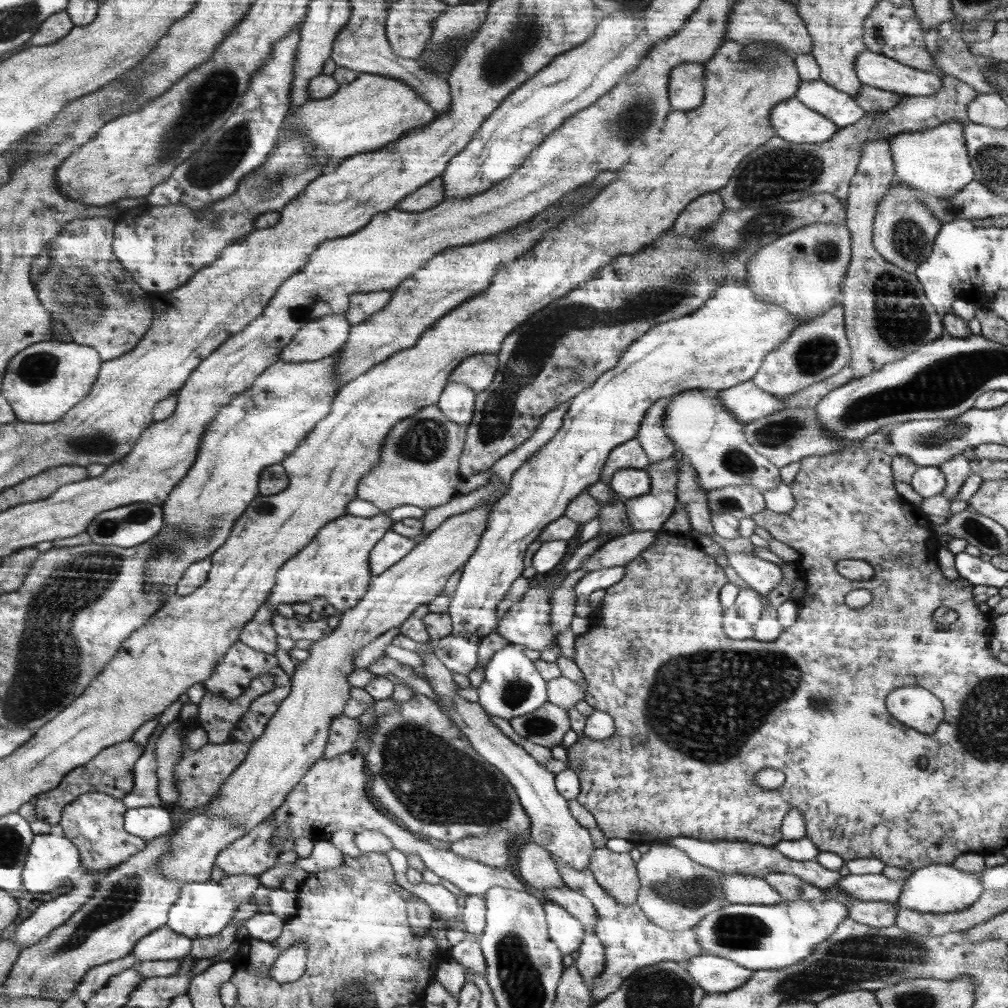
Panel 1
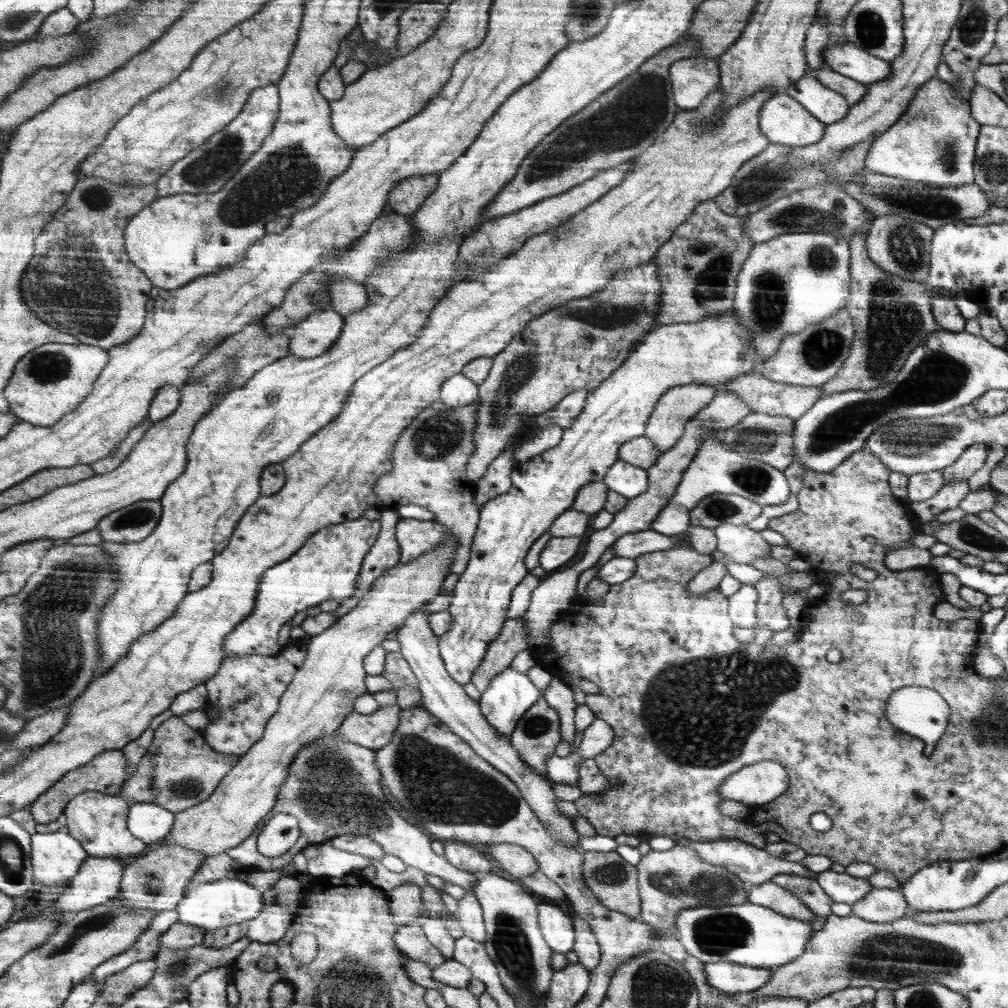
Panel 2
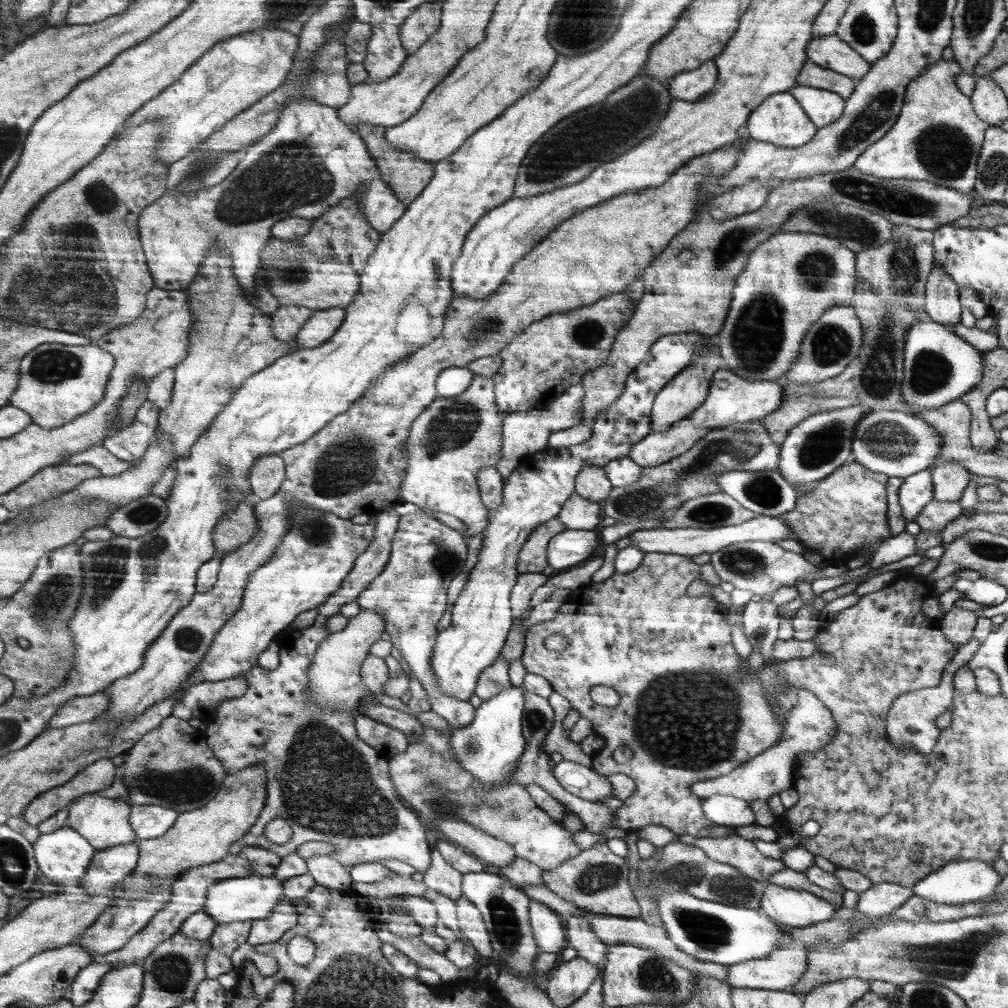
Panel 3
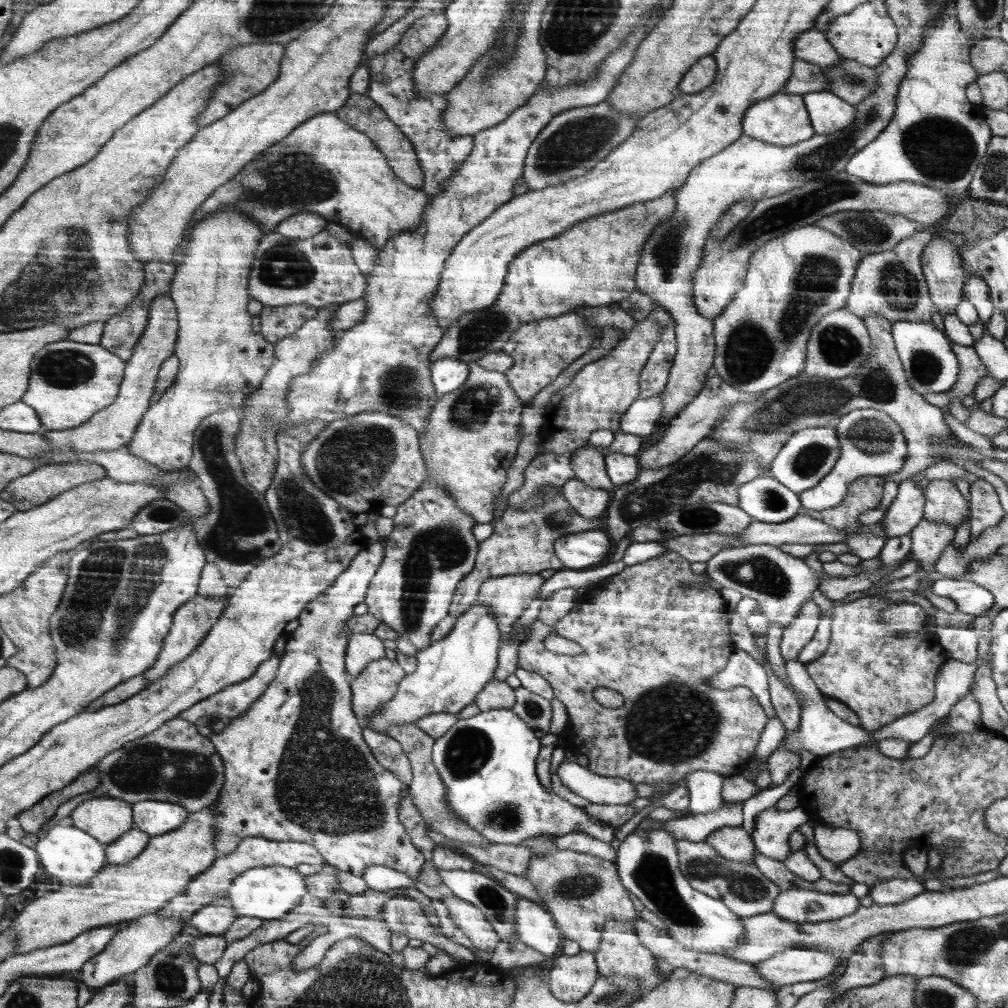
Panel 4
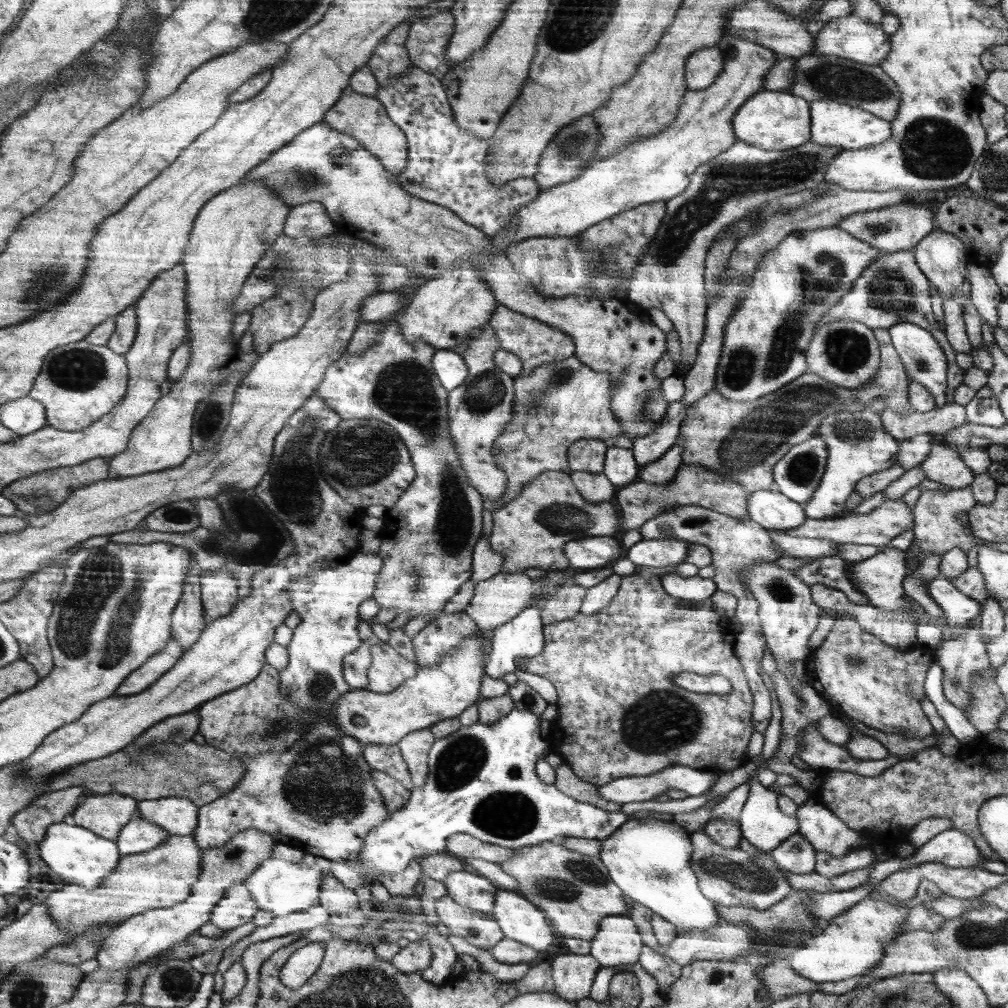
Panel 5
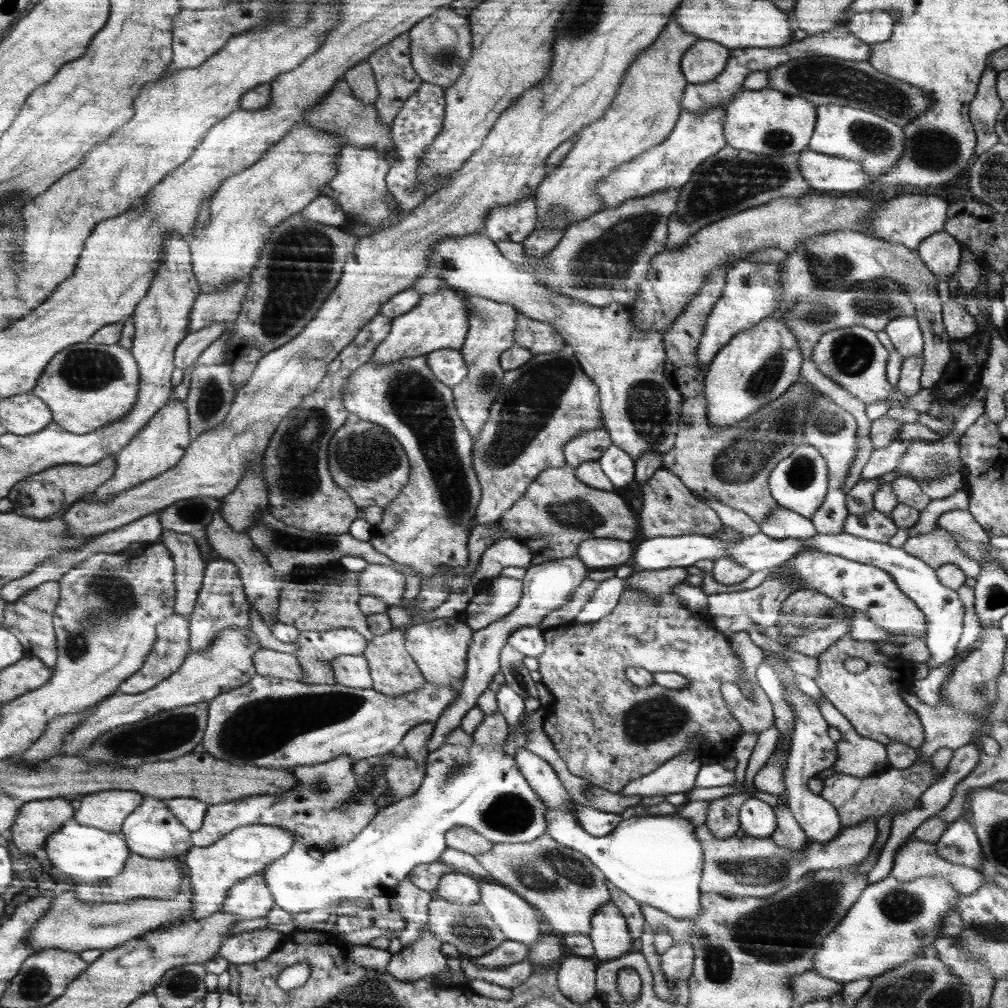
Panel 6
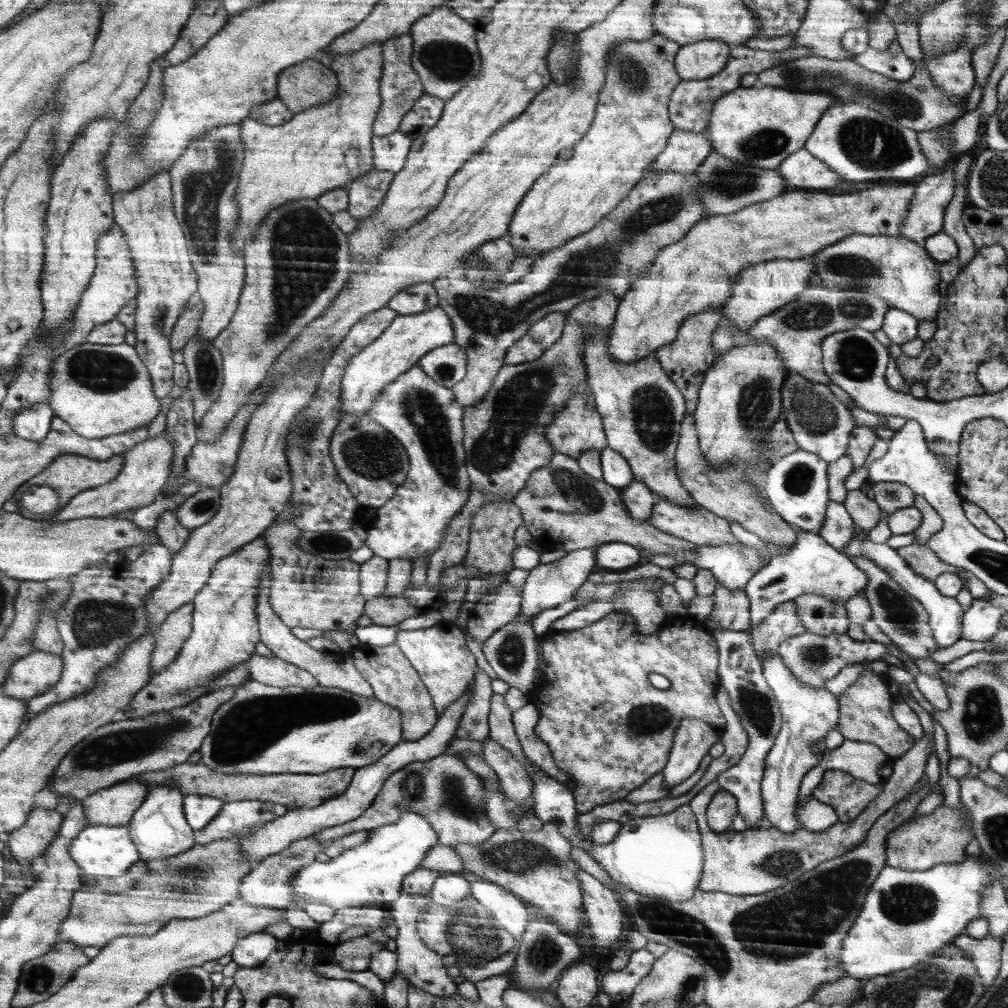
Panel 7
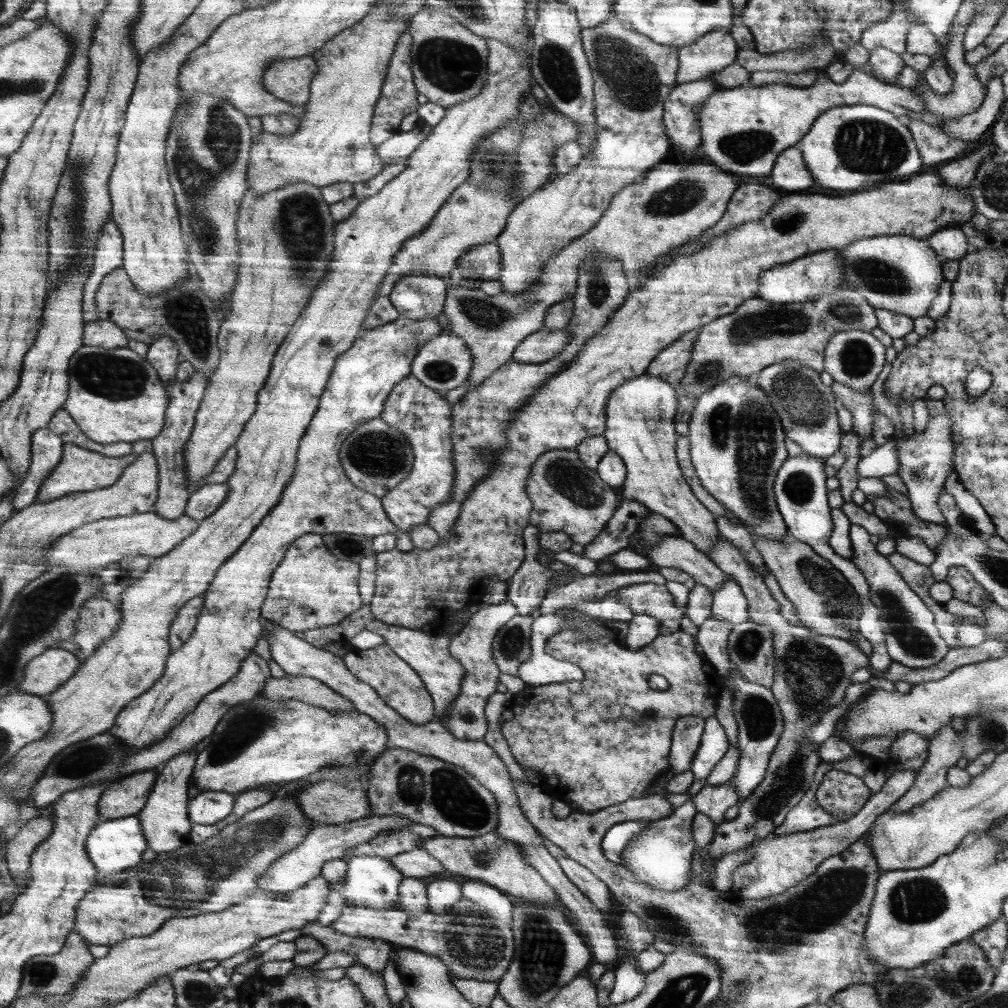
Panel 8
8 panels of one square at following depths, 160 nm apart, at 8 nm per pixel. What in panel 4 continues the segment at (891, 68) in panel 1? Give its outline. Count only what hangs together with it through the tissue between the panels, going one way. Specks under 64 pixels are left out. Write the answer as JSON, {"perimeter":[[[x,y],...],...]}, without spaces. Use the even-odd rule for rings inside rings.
{"perimeter":[[[816,28],[800,34],[794,52],[800,60],[816,64],[820,68],[838,66],[844,62],[843,56],[830,43],[826,32]]]}

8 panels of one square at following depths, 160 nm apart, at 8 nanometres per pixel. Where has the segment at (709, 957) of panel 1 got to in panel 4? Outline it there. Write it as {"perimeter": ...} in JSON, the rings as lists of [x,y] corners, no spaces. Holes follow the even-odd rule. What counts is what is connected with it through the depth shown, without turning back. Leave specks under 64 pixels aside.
{"perimeter":[[[796,947],[777,952],[774,956],[753,963],[757,975],[768,984],[770,990],[778,990],[797,982],[812,982],[828,978],[841,963],[841,956],[820,950]]]}

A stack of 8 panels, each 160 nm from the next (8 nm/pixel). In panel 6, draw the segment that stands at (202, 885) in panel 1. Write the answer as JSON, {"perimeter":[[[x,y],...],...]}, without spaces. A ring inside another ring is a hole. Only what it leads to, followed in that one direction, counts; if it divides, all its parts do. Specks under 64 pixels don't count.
{"perimeter":[[[525,698],[521,721],[515,730],[510,730],[504,744],[487,746],[473,742],[470,746],[448,743],[439,746],[439,749],[431,752],[427,759],[426,775],[414,795],[382,806],[375,819],[359,832],[358,837],[343,847],[324,852],[323,858],[316,859],[308,855],[304,841],[296,838],[288,854],[273,860],[265,870],[262,870],[265,872],[264,876],[275,906],[294,914],[316,908],[330,909],[332,905],[344,902],[371,900],[380,893],[390,895],[391,891],[399,886],[399,882],[408,878],[411,871],[419,864],[438,860],[447,847],[447,832],[458,827],[472,828],[494,844],[532,842],[546,834],[549,828],[547,805],[528,783],[516,763],[516,754],[520,749],[526,749],[528,734],[531,732],[528,720],[525,718],[534,714],[540,706],[542,704],[538,698]],[[573,802],[569,807],[573,810],[579,825],[582,825],[584,830],[595,837],[610,835],[623,823],[623,818],[618,813],[604,812],[602,809],[592,808],[576,802]]]}

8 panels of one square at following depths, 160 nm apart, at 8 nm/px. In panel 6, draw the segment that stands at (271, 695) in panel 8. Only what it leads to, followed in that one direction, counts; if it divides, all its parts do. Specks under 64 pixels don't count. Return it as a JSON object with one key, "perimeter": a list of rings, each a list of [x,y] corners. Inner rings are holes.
{"perimeter":[[[262,648],[254,656],[254,663],[259,676],[282,677],[288,681],[302,681],[304,677],[303,665],[294,653]]]}

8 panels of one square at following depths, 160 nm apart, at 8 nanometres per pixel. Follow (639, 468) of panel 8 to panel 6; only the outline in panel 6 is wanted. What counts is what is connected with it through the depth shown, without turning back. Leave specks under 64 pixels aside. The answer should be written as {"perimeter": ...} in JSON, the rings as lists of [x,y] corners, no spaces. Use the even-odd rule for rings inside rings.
{"perimeter":[[[475,232],[474,234],[468,234],[466,236],[453,236],[452,238],[441,240],[436,243],[435,250],[431,252],[431,255],[427,259],[428,268],[426,274],[434,274],[441,279],[447,281],[448,286],[462,291],[470,292],[471,294],[483,296],[484,298],[500,301],[503,303],[511,304],[517,311],[520,311],[522,316],[531,318],[532,320],[544,321],[551,324],[559,333],[562,334],[563,340],[568,347],[572,347],[574,352],[574,358],[579,361],[581,368],[599,387],[599,400],[601,405],[601,411],[603,413],[604,425],[606,425],[607,431],[610,433],[613,444],[618,446],[627,452],[634,460],[640,458],[645,452],[662,452],[666,454],[675,444],[675,439],[678,438],[678,430],[682,421],[682,406],[684,398],[682,393],[678,392],[674,385],[666,377],[666,348],[663,341],[663,333],[659,330],[647,330],[639,328],[634,323],[634,316],[631,316],[631,307],[627,304],[612,303],[608,306],[597,307],[596,305],[588,304],[582,300],[574,300],[570,296],[564,296],[562,292],[556,292],[550,288],[545,288],[542,284],[538,283],[535,274],[528,273],[525,269],[519,265],[514,264],[508,260],[507,257],[499,251],[499,247],[495,244],[495,241],[491,239],[484,232]]]}

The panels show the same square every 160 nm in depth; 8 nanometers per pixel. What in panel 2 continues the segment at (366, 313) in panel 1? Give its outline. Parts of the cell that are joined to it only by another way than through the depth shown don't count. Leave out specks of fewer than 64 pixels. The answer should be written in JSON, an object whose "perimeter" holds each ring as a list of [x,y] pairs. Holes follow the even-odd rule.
{"perimeter":[[[330,279],[325,288],[329,292],[331,308],[345,318],[366,306],[367,294],[362,283],[350,279]]]}

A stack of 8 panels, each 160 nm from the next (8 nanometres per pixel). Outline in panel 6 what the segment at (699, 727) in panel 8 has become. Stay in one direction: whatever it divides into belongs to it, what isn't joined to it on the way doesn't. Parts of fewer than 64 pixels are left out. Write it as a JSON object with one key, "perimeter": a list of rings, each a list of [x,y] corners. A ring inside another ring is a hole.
{"perimeter":[[[691,744],[691,750],[676,755],[667,760],[646,776],[631,780],[620,794],[624,796],[647,797],[656,795],[676,794],[688,792],[694,788],[694,783],[701,767],[697,744]]]}

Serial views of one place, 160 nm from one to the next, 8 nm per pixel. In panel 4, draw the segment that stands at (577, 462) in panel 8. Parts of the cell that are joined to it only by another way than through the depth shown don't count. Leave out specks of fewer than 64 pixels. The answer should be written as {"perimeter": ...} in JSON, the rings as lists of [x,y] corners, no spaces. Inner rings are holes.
{"perimeter":[[[542,485],[542,497],[543,500],[546,500],[542,507],[534,507],[530,510],[506,507],[499,521],[493,524],[490,538],[479,542],[475,569],[459,584],[459,589],[455,592],[454,603],[451,605],[451,616],[459,618],[462,613],[467,612],[478,600],[483,584],[492,578],[539,574],[544,570],[563,569],[562,562],[558,560],[554,552],[554,542],[564,536],[594,530],[602,526],[600,518],[586,520],[580,516],[580,513],[572,508],[571,503],[561,493],[562,490]]]}

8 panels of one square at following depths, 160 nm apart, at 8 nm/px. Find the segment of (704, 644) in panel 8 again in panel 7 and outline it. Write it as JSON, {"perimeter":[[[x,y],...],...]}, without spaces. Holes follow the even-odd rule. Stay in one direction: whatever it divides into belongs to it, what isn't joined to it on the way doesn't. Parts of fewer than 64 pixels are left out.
{"perimeter":[[[716,582],[714,596],[714,610],[702,623],[713,631],[717,626],[726,630],[746,630],[750,628],[750,602],[744,590],[726,589]]]}

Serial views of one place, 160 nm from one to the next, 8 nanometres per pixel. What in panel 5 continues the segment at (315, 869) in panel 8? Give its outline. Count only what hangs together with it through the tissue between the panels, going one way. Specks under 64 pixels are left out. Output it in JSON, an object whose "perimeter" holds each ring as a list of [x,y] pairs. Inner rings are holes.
{"perimeter":[[[238,883],[230,887],[222,900],[213,906],[209,921],[227,931],[247,922],[253,922],[253,916],[258,911],[258,905],[250,891],[242,883]]]}

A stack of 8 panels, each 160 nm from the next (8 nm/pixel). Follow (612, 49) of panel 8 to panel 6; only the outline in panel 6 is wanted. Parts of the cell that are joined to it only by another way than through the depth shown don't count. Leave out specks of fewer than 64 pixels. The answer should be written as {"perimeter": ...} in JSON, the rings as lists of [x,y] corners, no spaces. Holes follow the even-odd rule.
{"perimeter":[[[671,20],[654,44],[636,59],[603,118],[578,133],[581,139],[562,160],[558,170],[546,173],[539,184],[535,194],[540,228],[563,228],[558,219],[551,219],[552,212],[558,207],[566,209],[565,218],[571,224],[595,215],[603,208],[596,185],[621,164],[667,140],[682,114],[682,102],[689,86],[682,70],[683,57],[700,39],[687,32],[678,21]]]}

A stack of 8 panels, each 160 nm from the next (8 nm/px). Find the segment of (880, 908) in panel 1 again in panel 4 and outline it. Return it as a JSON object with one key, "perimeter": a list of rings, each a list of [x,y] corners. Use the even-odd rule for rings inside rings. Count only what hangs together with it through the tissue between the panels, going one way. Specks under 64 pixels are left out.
{"perimeter":[[[891,878],[871,887],[869,895],[874,905],[900,904],[914,899],[926,890],[919,880],[909,878]]]}

